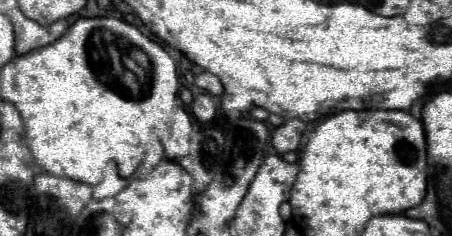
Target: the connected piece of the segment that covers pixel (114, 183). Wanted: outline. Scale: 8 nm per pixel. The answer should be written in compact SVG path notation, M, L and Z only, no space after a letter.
M110 164L110 166L106 168L104 180L94 186L94 198L96 198L96 200L102 200L102 198L116 196L128 182L130 182L130 178L122 178L122 176L116 172L116 166Z

